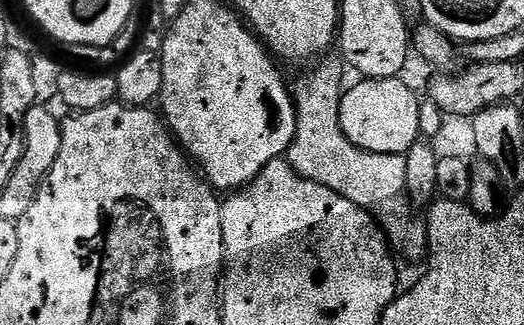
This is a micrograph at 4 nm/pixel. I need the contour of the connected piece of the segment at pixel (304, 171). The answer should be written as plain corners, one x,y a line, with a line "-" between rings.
329,60
319,65
295,86
293,98
296,102
297,130
286,159
299,176
327,186
371,213
394,251
405,252
411,263
424,265
430,256
428,228
426,221
414,214
414,207
408,198
406,157
365,151
345,136
339,122
345,70
342,63
337,62

